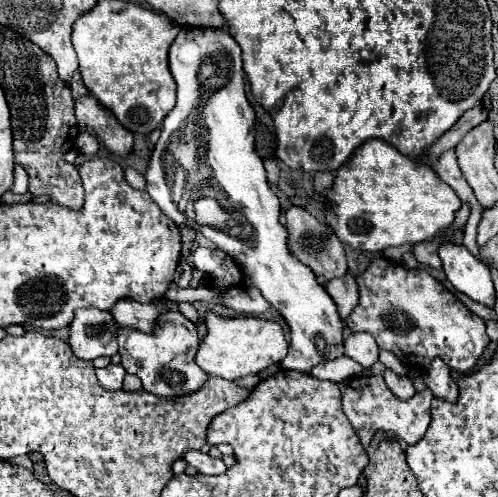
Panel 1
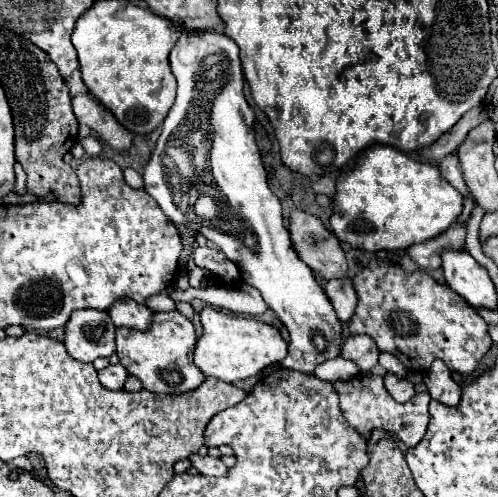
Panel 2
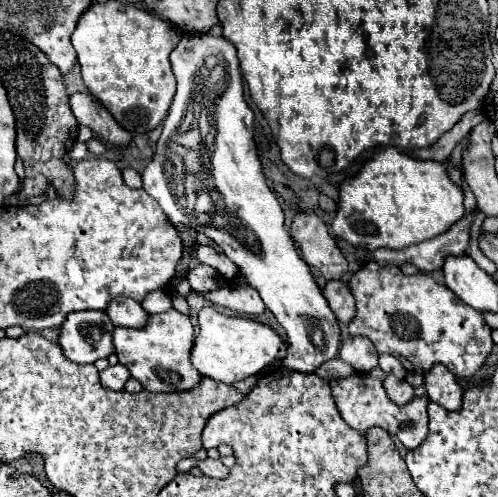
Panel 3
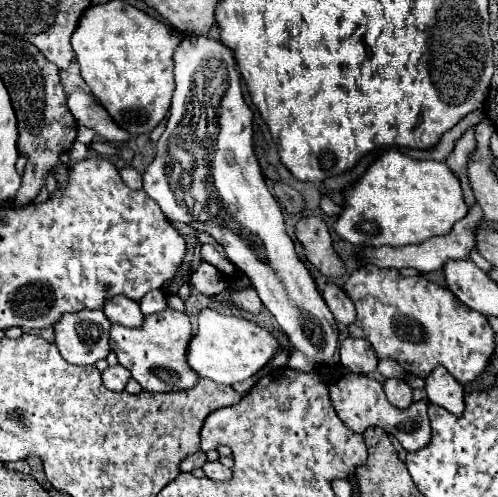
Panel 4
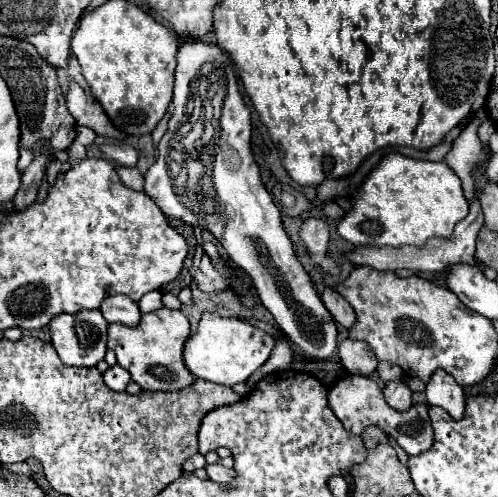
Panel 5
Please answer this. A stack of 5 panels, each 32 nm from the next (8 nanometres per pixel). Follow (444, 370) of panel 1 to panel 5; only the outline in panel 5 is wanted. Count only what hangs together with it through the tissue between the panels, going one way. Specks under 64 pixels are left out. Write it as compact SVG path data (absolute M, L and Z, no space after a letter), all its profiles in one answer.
M436 370L432 374L430 382L426 384L426 398L428 398L430 406L444 408L454 420L460 420L466 412L464 390L444 370Z

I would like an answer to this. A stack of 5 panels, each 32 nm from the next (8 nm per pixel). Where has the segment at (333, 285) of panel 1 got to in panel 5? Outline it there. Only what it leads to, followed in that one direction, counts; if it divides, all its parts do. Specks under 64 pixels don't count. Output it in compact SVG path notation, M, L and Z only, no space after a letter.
M326 288L324 294L322 294L322 302L324 306L328 308L328 312L332 314L332 318L344 326L346 330L350 330L356 322L356 314L352 312L352 306L342 298L342 296L336 296L336 292L332 292L332 288Z

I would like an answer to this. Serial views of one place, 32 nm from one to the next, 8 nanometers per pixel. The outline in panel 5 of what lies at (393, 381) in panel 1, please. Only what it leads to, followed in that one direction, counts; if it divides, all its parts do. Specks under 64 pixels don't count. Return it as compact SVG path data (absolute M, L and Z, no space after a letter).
M388 382L384 386L384 400L390 408L398 412L406 412L412 406L412 392L402 382Z

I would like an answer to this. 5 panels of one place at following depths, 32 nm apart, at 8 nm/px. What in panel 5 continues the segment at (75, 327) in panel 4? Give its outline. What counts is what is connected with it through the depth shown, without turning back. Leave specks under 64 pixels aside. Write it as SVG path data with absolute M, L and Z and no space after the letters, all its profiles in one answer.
M80 310L76 314L60 314L50 324L50 340L60 360L68 366L96 366L106 354L106 328L108 322L100 316L100 310Z

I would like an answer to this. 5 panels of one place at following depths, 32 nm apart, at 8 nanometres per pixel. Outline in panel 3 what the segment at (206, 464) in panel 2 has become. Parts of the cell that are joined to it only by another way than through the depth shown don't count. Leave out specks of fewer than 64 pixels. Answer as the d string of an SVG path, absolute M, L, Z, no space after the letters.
M206 458L204 462L200 462L198 468L200 468L206 476L210 476L210 478L218 478L218 480L228 478L228 474L230 474L230 470L228 470L220 460L210 460L210 458Z

